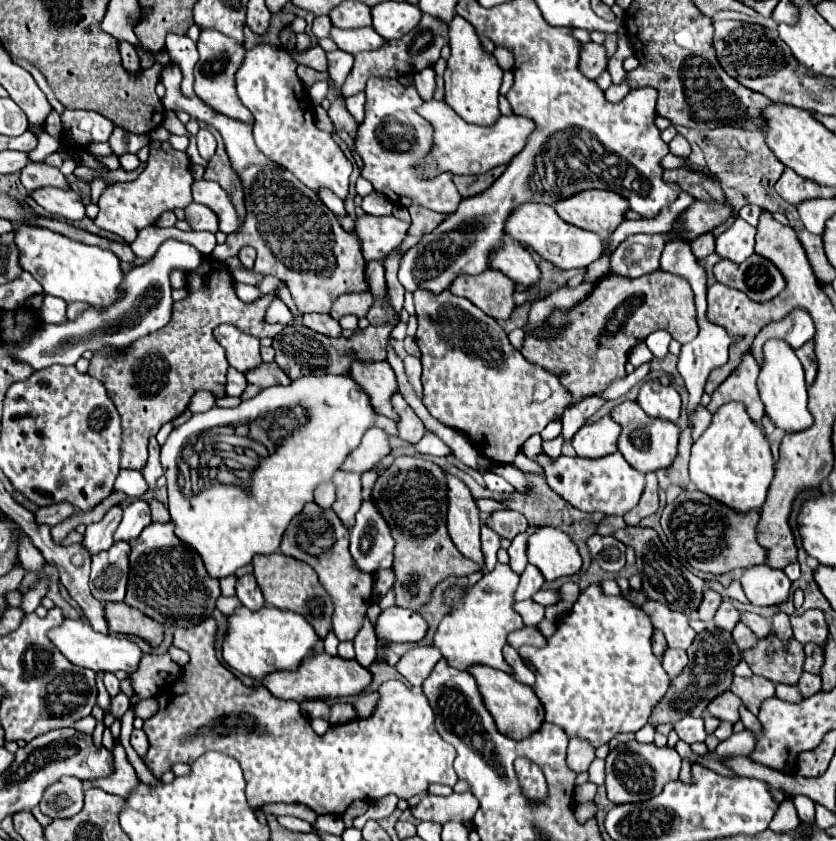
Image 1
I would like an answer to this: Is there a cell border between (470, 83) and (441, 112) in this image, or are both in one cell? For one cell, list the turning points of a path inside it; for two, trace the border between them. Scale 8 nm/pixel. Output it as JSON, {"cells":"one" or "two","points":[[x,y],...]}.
{"cells":"two","points":[[444,101],[465,121],[477,125],[494,125],[502,115]]}

